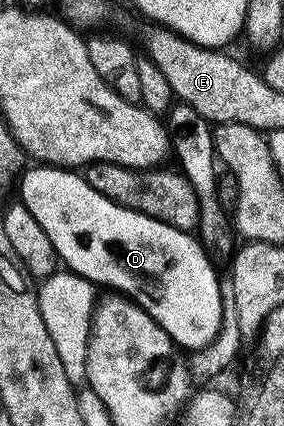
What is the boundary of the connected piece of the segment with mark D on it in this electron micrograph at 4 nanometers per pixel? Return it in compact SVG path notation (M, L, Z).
M35 165L24 170L18 180L18 198L25 209L37 217L37 223L45 233L49 233L49 241L53 241L58 262L68 272L79 275L100 288L112 287L118 293L137 304L180 348L190 353L200 353L213 345L222 331L223 287L219 284L216 264L207 255L200 240L194 234L173 229L173 225L165 225L153 217L145 217L136 211L125 209L109 197L97 193L93 185L78 170Z

